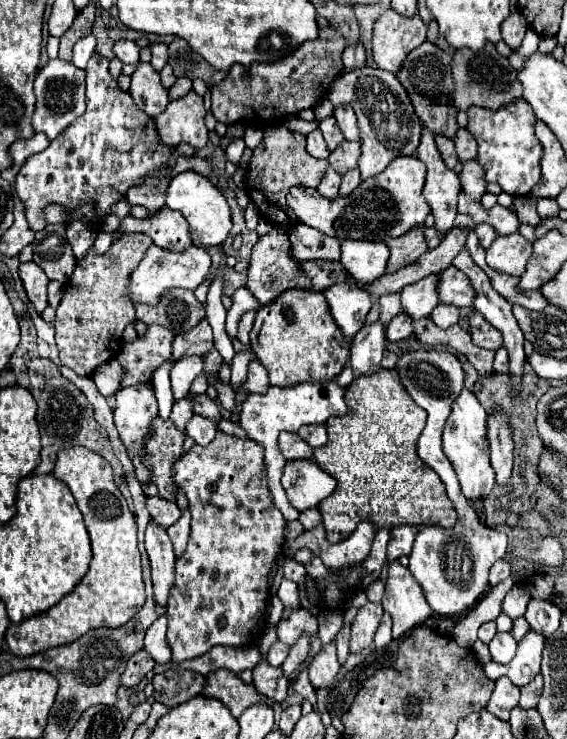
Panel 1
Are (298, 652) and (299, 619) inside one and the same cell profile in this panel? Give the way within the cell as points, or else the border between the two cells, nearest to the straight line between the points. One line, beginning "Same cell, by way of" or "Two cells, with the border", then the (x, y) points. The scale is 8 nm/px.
Two cells, with the border (290, 646), (293, 643), (295, 643), (295, 641), (298, 641), (299, 637), (303, 633), (306, 633), (308, 634), (308, 636), (311, 637)

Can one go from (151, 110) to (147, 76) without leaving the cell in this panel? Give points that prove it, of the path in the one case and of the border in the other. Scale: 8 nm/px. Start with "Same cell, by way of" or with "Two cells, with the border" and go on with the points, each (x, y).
Same cell, by way of (152, 92)

